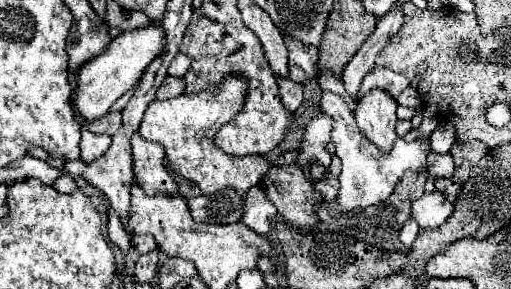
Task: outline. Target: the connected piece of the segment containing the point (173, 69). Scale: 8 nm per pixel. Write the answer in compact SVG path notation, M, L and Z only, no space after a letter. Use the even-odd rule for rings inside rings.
M179 53L179 55L175 55L175 57L173 57L173 61L169 63L167 73L169 73L169 75L173 75L173 77L183 77L183 75L187 73L189 65L191 65L191 59L189 59L187 55Z

